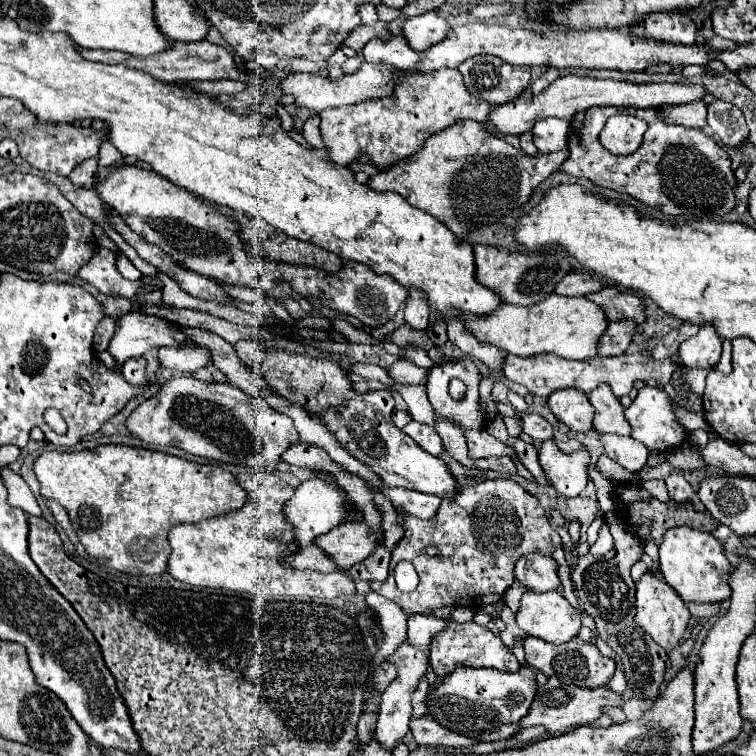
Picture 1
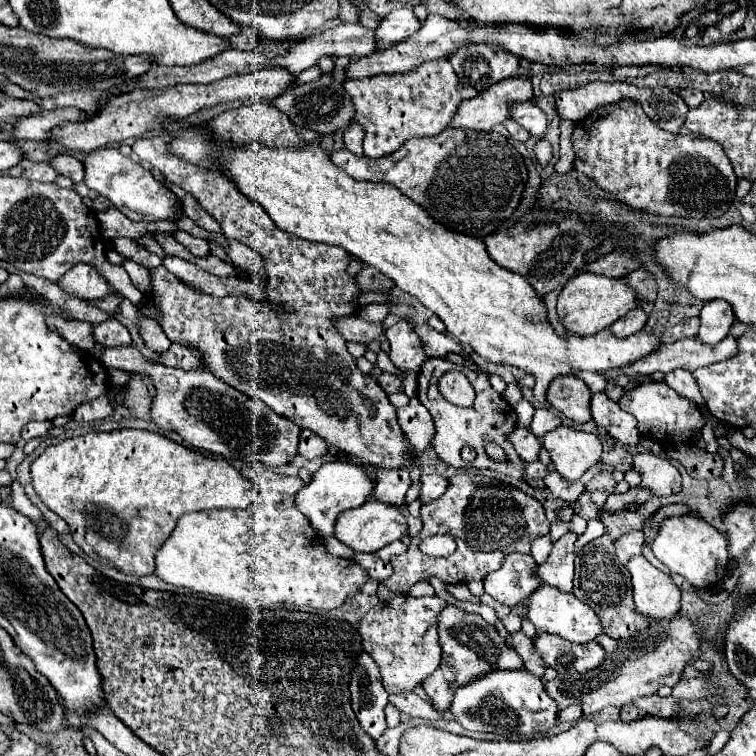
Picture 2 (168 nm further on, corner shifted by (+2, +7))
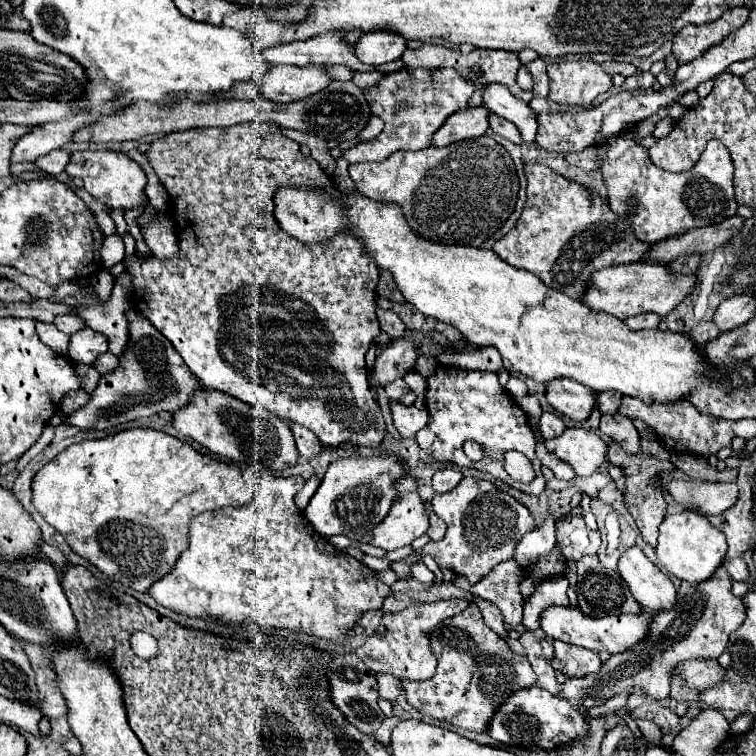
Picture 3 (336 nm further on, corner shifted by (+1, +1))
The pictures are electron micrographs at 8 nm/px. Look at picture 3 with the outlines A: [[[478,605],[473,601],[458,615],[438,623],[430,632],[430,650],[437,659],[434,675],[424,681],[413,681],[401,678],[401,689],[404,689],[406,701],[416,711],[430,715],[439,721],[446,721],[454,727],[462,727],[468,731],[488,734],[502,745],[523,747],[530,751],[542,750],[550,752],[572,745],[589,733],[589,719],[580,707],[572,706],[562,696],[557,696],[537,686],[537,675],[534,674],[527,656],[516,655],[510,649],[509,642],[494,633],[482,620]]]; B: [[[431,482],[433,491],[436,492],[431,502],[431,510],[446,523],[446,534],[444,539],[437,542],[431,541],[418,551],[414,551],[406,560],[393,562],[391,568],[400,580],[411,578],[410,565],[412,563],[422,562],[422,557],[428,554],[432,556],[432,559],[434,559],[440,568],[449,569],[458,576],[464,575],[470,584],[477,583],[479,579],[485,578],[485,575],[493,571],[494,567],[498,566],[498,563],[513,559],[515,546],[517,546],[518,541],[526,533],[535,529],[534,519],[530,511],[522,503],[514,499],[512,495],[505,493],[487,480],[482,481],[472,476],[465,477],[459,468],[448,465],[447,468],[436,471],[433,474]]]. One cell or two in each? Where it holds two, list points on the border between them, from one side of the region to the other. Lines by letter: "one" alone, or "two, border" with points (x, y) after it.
A: two, border (536, 684), (534, 683), (526, 688), (520, 688), (515, 691), (493, 713), (485, 731)
B: two, border (464, 476), (453, 489), (436, 494)

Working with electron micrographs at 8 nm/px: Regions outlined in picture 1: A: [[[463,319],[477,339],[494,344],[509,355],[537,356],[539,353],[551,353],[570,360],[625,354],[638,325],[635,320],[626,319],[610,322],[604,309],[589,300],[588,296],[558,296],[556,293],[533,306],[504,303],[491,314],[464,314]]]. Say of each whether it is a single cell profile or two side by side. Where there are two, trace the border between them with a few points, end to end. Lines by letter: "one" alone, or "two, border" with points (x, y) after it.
A: two, border (610, 322), (597, 342), (598, 354)

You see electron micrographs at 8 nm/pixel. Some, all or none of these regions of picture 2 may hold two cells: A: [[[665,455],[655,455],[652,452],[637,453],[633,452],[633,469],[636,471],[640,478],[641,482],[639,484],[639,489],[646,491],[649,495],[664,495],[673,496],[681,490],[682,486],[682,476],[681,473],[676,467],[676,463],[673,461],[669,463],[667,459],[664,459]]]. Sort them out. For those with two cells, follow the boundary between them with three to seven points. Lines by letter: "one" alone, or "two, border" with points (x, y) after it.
A: one

